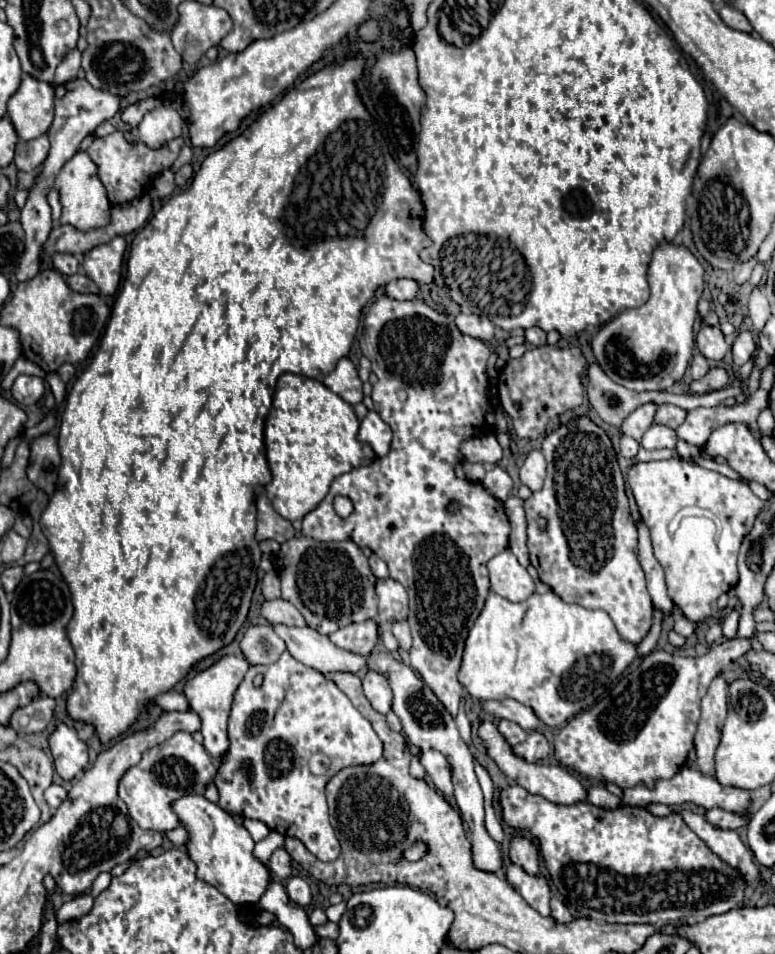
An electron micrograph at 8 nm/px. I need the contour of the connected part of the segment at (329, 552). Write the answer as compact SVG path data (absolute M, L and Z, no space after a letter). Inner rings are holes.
M294 536L280 546L276 554L276 570L282 582L282 598L292 602L306 618L306 624L320 634L332 634L352 622L364 622L378 616L378 598L374 592L376 578L370 572L366 556L354 542L318 542L312 538Z

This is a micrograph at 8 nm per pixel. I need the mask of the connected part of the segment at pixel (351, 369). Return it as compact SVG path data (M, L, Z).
M342 358L336 368L324 378L324 384L334 394L344 398L350 406L362 402L362 380L358 378L358 370L350 358Z

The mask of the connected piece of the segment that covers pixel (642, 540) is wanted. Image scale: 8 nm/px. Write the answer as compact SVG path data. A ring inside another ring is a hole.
M642 520L636 526L638 526L638 562L640 562L642 570L644 570L648 592L652 596L654 606L658 606L666 616L670 616L674 604L672 604L672 600L670 600L670 596L666 592L664 572L662 572L658 560L652 554L652 544L650 544L648 528L646 528L646 524Z

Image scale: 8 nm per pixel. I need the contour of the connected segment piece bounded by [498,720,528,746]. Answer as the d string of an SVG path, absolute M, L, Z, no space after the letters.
M500 720L500 732L504 734L504 738L514 746L514 744L518 744L518 742L524 742L526 740L526 736L528 736L528 732L526 730L522 730L518 724L514 724L514 722L510 722L510 720Z

